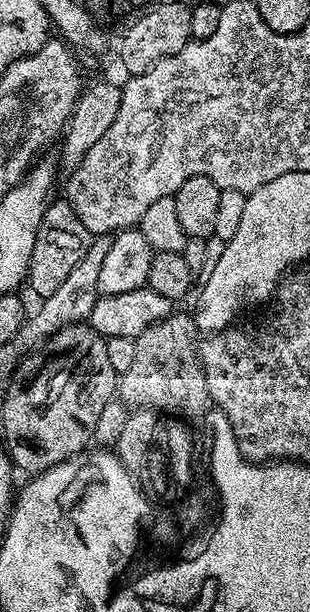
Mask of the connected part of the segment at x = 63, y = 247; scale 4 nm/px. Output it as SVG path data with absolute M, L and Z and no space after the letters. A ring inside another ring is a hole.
M56 199L49 204L44 213L42 223L38 227L38 235L34 239L34 251L28 264L28 275L26 278L27 288L32 288L37 293L37 298L52 297L62 283L66 283L66 277L78 263L88 254L94 235L82 227L82 221L68 204L67 200Z

